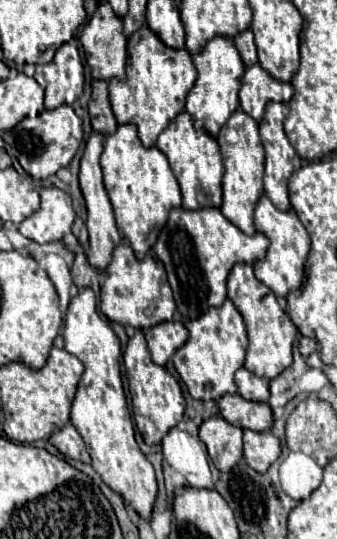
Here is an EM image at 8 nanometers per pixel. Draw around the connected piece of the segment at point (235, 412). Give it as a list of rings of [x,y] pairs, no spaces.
[[[223,395],[217,401],[219,417],[235,427],[251,431],[269,431],[273,425],[273,413],[267,403],[245,401],[241,395]]]

